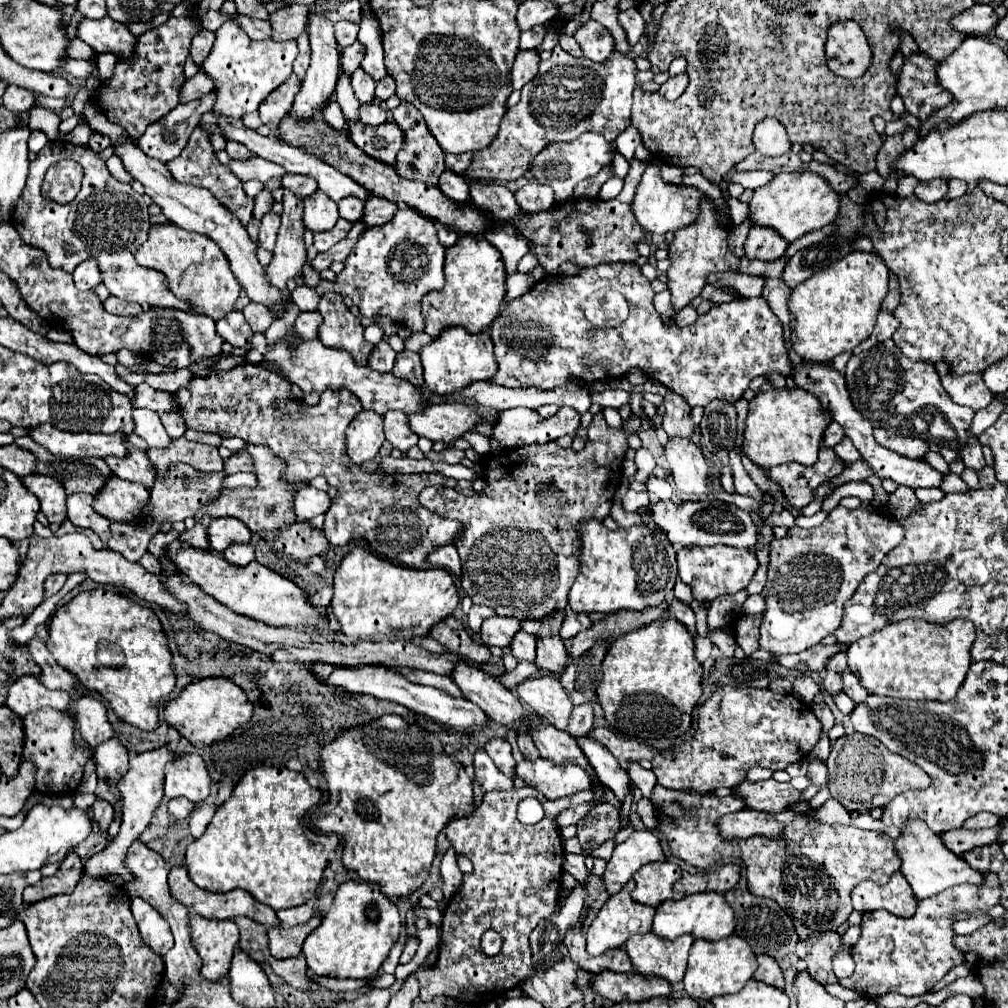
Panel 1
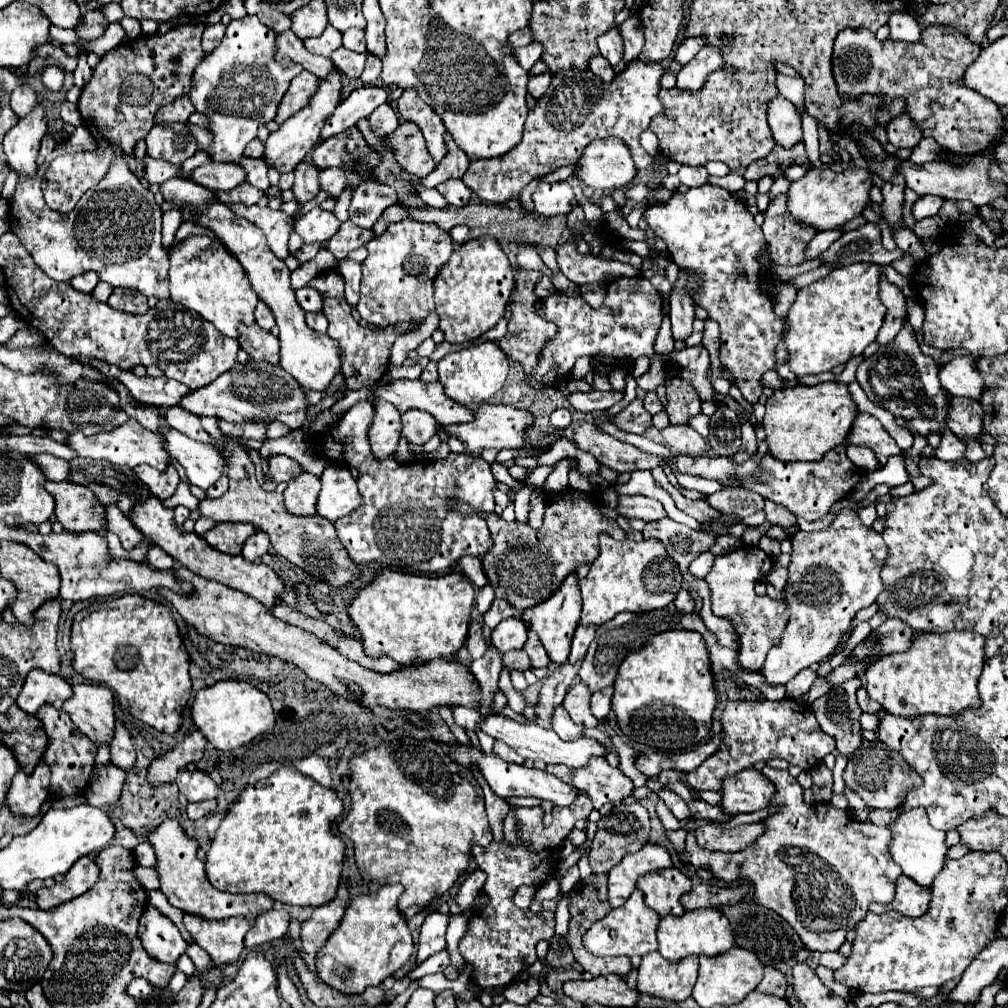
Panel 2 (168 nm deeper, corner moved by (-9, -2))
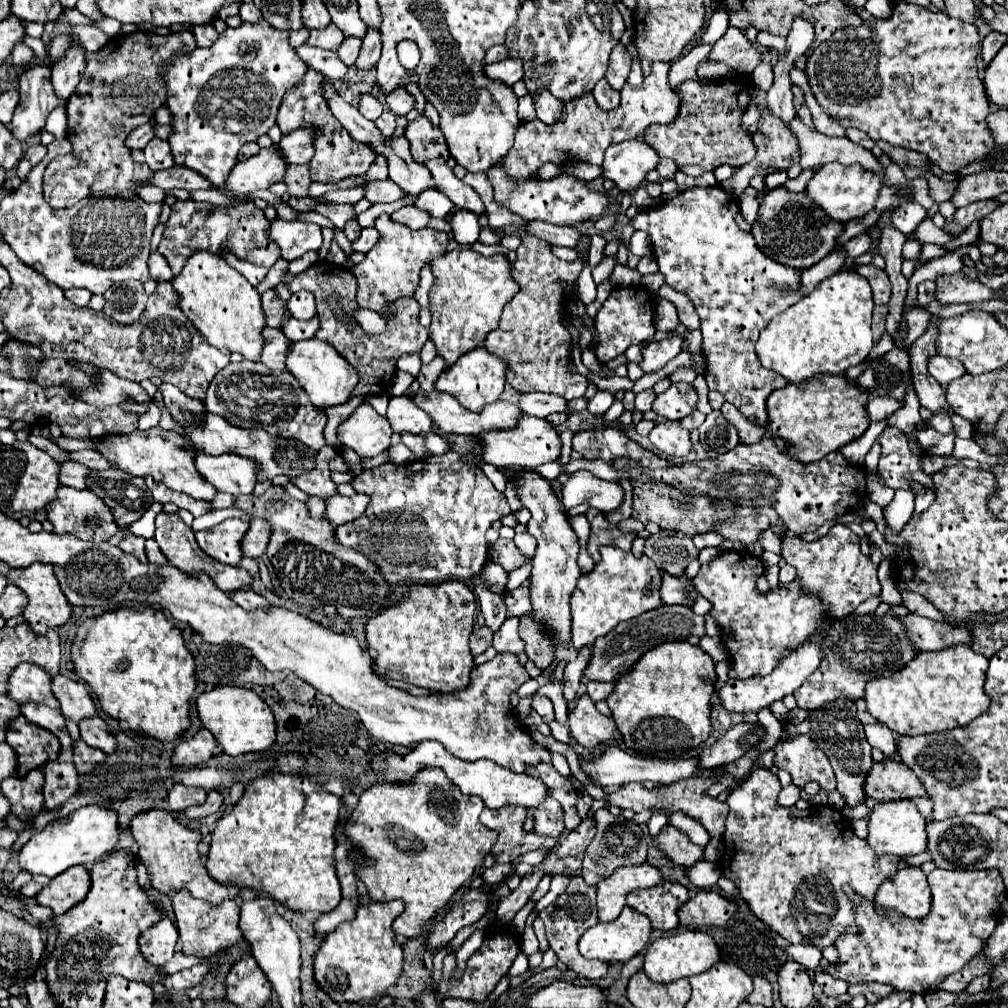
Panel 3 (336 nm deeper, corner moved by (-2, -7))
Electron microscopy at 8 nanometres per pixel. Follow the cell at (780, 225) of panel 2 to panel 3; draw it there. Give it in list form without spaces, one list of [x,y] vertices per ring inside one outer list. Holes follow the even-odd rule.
[[[777,187],[761,199],[759,217],[753,223],[751,233],[755,235],[759,249],[767,257],[803,271],[819,263],[825,255],[829,255],[835,249],[835,239],[839,237],[841,231],[843,225],[831,223],[831,219],[827,219],[823,211],[811,207],[811,203],[807,203],[807,197],[803,193],[789,193],[787,189]]]

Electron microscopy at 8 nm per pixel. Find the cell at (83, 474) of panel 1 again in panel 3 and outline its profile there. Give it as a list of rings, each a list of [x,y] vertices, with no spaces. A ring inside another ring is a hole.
[[[115,469],[91,471],[87,477],[87,489],[107,503],[121,527],[129,527],[153,503],[143,477],[123,475]]]

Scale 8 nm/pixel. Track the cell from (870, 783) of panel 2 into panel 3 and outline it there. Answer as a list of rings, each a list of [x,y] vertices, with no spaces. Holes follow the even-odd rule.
[[[885,759],[881,763],[873,763],[865,779],[865,795],[877,803],[909,799],[909,797],[925,797],[925,787],[901,761]]]

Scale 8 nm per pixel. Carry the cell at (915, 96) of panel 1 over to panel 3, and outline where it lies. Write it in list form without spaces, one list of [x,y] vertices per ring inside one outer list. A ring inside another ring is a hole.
[[[909,1],[893,3],[891,19],[865,21],[859,27],[845,27],[821,43],[809,57],[805,73],[817,103],[843,127],[865,131],[873,141],[883,139],[891,145],[919,151],[935,161],[943,171],[959,173],[973,161],[985,159],[995,141],[987,127],[989,103],[983,99],[983,83],[977,73],[979,33],[975,25],[933,13]]]

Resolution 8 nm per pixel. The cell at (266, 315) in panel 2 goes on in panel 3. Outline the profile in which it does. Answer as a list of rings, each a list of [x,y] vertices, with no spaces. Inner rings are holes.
[[[275,289],[265,291],[265,293],[261,295],[261,303],[263,303],[267,327],[279,327],[281,317],[283,317],[283,313],[285,313],[285,303],[277,297]]]

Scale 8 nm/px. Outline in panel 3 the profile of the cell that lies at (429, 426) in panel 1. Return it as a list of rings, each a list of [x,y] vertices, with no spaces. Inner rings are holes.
[[[525,413],[519,415],[517,425],[513,429],[507,429],[507,431],[503,431],[503,429],[483,431],[483,433],[475,435],[475,439],[479,441],[483,461],[493,463],[497,467],[523,465],[523,467],[531,469],[531,467],[537,467],[541,463],[557,461],[559,459],[559,449],[561,449],[561,439],[559,439],[555,427],[547,419],[531,417],[531,415],[525,415]]]

